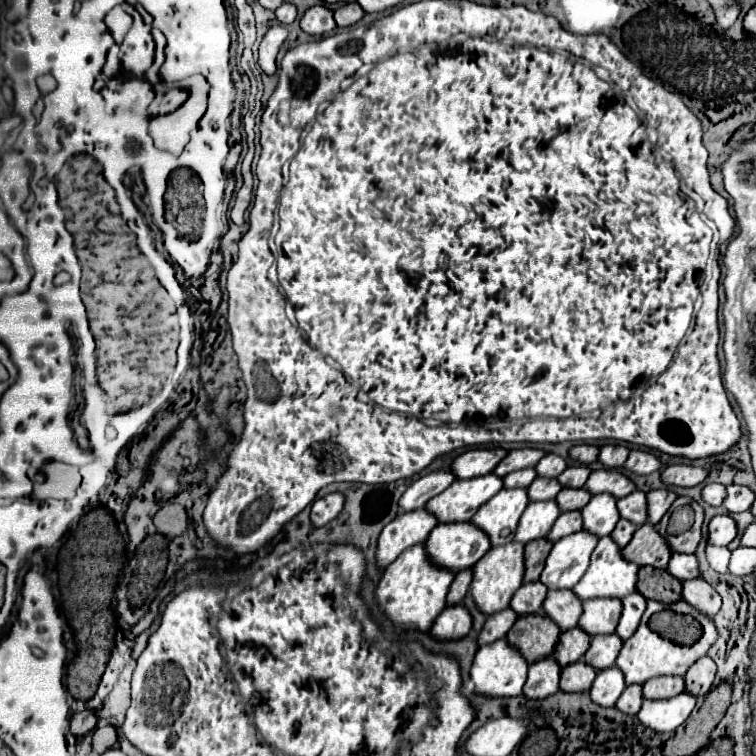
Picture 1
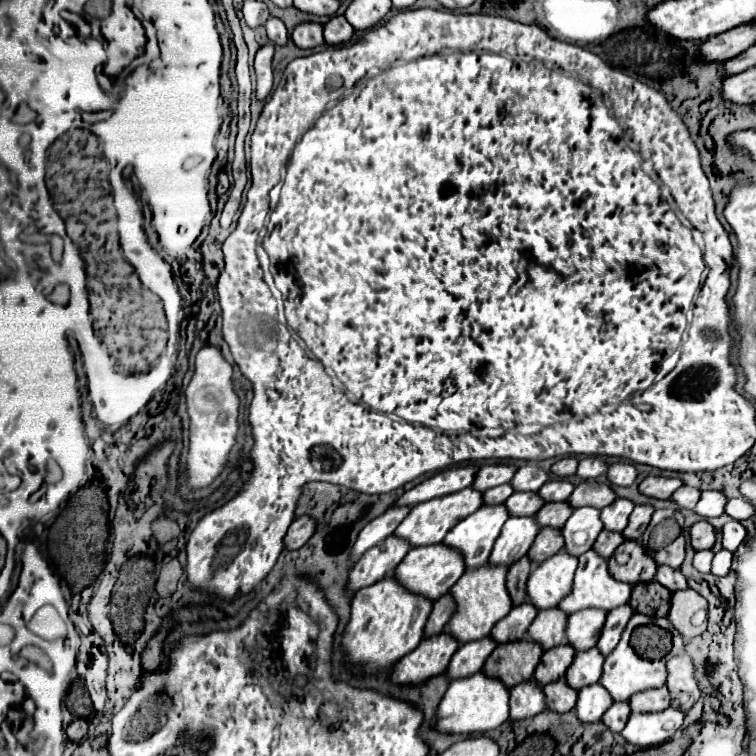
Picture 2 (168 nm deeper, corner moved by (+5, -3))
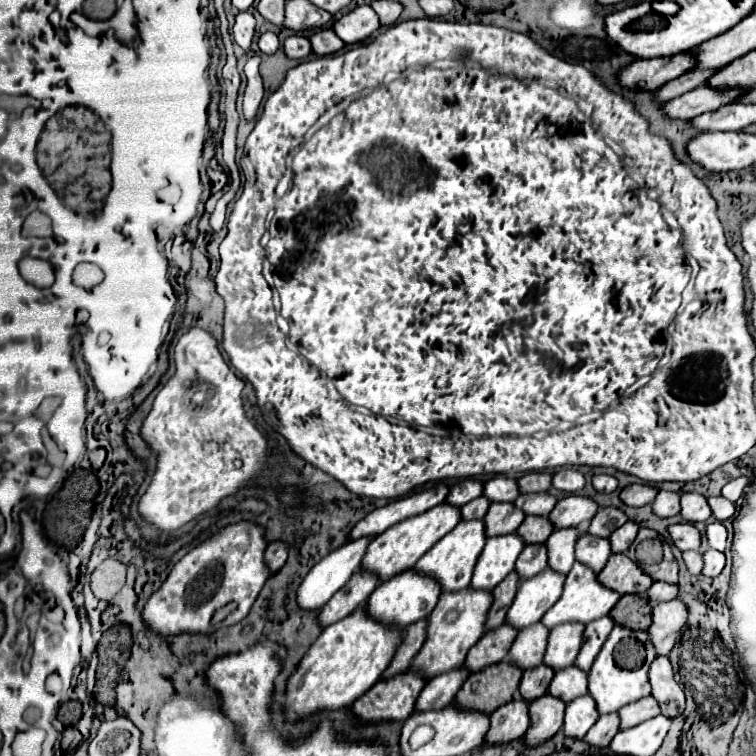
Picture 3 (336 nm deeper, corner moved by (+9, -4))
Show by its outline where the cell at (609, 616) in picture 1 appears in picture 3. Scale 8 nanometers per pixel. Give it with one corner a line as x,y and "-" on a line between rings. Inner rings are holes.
556,625
556,629
550,631
544,663
552,669
564,669
568,665
574,665
582,647
584,629
586,625

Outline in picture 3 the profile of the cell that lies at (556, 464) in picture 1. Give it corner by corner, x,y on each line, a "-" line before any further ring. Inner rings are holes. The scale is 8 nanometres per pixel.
492,477
484,485
484,495
490,497
490,501
516,501
520,487
514,477

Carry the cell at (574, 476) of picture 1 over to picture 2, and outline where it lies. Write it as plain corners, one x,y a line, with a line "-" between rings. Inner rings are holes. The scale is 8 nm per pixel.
548,480
540,490
538,496
544,502
564,502
572,494
574,486
568,480

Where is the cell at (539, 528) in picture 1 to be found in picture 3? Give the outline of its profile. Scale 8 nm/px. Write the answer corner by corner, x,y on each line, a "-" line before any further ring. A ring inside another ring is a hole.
518,533
488,537
484,553
476,563
476,573
472,575
470,587
474,589
494,589
512,569
514,561
524,549
524,539

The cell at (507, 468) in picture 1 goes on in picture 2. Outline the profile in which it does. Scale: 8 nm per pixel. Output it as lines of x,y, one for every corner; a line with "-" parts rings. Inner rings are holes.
506,464
482,466
476,472
476,480
472,482
472,488
476,488
478,492
486,492
488,488
494,488
494,486
510,482
514,472
516,472
516,468
514,466
506,466

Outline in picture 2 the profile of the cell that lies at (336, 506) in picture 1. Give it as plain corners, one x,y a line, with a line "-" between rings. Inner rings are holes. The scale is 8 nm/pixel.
310,516
296,518
290,524
290,528
288,528
286,536
284,536
284,548
286,550
298,550
312,536
314,528
316,528
316,520
312,520

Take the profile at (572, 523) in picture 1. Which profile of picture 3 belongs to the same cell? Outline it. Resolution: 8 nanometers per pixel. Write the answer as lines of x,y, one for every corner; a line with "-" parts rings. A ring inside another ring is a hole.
544,543
538,545
526,545
524,553
520,553
516,561
516,573
522,579
534,577
536,573
544,571
548,567
548,549

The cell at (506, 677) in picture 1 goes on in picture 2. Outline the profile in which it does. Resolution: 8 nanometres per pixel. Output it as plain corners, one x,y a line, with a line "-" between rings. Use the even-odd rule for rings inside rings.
482,672
470,678
452,680
436,708
436,718
440,718
440,730
444,734
484,734
496,730
508,720
508,690
502,682

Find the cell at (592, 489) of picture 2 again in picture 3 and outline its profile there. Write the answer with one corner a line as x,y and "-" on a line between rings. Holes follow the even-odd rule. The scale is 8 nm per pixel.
572,493
556,503
556,507
548,515
548,519
554,523
556,529
576,527
580,523
590,521
596,515
596,511
598,511
598,503
592,497

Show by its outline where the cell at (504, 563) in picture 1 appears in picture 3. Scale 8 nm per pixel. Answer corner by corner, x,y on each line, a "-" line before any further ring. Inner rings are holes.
464,587
460,591
444,591
440,595
438,605
434,607
434,611
428,617
428,635
426,635
426,643
420,649
420,653
416,655
416,665
424,665
424,669
428,669
428,679
436,677
436,673
444,673
448,669
454,669
456,665
464,663
466,653
470,651
472,645
476,645
476,641
484,635
486,631
486,619
488,619
488,609
492,607
492,591
484,591
484,589
470,589
-
450,609
458,609
462,615
456,623
448,625
444,623
444,615

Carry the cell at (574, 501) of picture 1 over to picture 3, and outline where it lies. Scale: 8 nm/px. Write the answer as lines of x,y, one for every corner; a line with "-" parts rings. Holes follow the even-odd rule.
528,515
522,525
518,527
520,537
524,537
526,543
546,543
546,539
552,535
554,527
550,525
548,517
538,517
538,515

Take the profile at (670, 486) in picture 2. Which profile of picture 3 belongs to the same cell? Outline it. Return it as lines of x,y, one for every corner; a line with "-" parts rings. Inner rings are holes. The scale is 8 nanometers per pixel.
636,483
636,485
628,485
622,489
620,493
620,499
630,505
630,507
642,507
642,505
648,505
654,501
658,489
652,487
652,485
642,485
642,483

